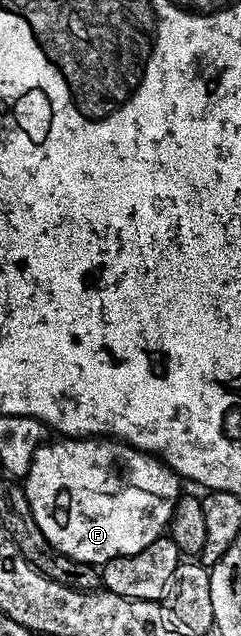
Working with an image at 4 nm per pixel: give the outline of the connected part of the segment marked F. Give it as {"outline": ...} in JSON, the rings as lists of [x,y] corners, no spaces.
{"outline":[[[62,436],[57,440],[59,442],[43,441],[36,448],[24,479],[28,504],[32,504],[32,516],[36,516],[36,524],[40,524],[40,532],[48,536],[48,544],[52,544],[52,548],[77,562],[101,567],[113,558],[144,552],[148,544],[167,533],[170,517],[184,493],[184,486],[165,462],[145,450],[105,436]]]}

